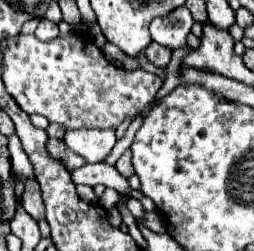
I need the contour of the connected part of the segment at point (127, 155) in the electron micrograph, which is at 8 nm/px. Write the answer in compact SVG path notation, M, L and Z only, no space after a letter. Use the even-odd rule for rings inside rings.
M130 149L125 151L123 155L121 155L121 159L117 161L117 165L115 165L117 169L119 169L119 173L123 175L123 177L131 177L131 175L135 175L135 169L133 169L132 165L132 152Z

